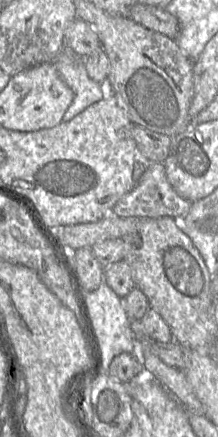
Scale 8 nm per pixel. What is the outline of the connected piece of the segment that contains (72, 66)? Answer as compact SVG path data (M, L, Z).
M64 45L53 62L62 79L74 92L73 101L63 115L64 122L104 98L102 84L89 77L84 58L79 57L70 47Z

